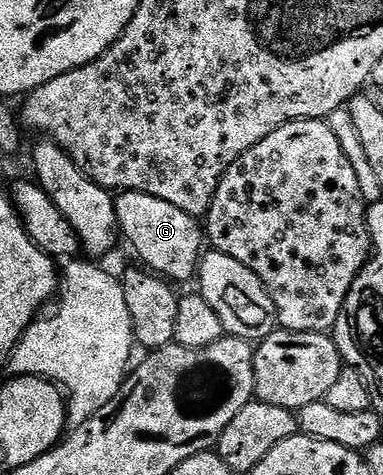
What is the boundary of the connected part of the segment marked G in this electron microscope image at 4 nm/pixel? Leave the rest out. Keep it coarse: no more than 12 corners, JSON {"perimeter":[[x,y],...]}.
{"perimeter":[[127,190],[117,229],[140,265],[196,279],[203,226],[183,208]]}

